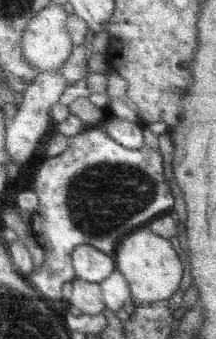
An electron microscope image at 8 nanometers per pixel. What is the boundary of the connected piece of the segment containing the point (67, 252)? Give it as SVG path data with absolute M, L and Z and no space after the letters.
M85 128L80 134L69 138L65 152L43 160L32 189L39 198L38 208L31 214L32 231L39 245L45 250L42 268L34 270L29 279L31 284L61 312L61 284L73 278L71 270L71 248L87 245L114 257L117 244L135 229L147 225L157 216L171 212L173 196L163 175L161 152L141 146L137 150L123 148L97 128Z

